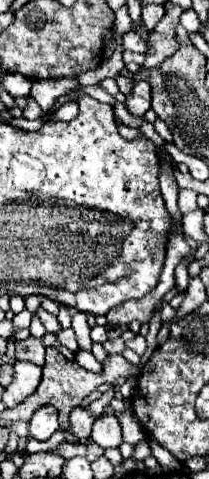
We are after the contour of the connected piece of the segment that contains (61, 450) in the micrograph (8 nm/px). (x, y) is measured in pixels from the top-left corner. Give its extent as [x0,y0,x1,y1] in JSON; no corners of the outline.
[53,442,87,458]

